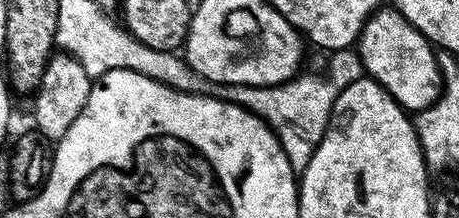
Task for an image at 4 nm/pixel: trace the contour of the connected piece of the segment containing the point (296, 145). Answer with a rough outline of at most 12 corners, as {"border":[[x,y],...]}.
{"border":[[358,50],[331,76],[219,85],[216,99],[265,120],[291,168],[309,165],[339,92],[365,75]]}

